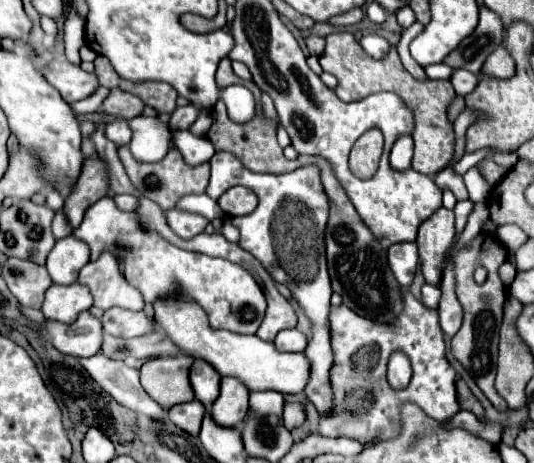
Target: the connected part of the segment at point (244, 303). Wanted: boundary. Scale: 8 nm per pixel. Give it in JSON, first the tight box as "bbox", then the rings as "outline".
{"bbox":[73,195,265,335],"outline":[[[109,195],[101,197],[85,211],[83,223],[73,231],[73,235],[89,245],[91,261],[95,261],[101,251],[113,249],[115,245],[127,247],[135,257],[143,257],[143,263],[127,263],[127,281],[141,291],[147,303],[183,289],[183,293],[193,297],[207,311],[211,327],[243,335],[253,335],[265,317],[265,295],[247,269],[221,257],[209,257],[171,245],[155,231],[143,229],[139,217],[121,211]]]}

